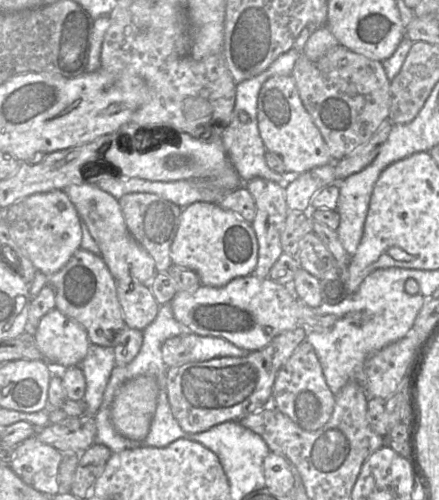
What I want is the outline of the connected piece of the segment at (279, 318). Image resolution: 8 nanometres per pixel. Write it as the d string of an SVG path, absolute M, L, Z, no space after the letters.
M254 273L235 278L222 287L209 287L201 284L194 291L178 291L170 305L175 319L189 333L223 338L249 352L263 349L277 335L300 326L298 298L294 295L291 285L279 284L269 277L260 278Z

